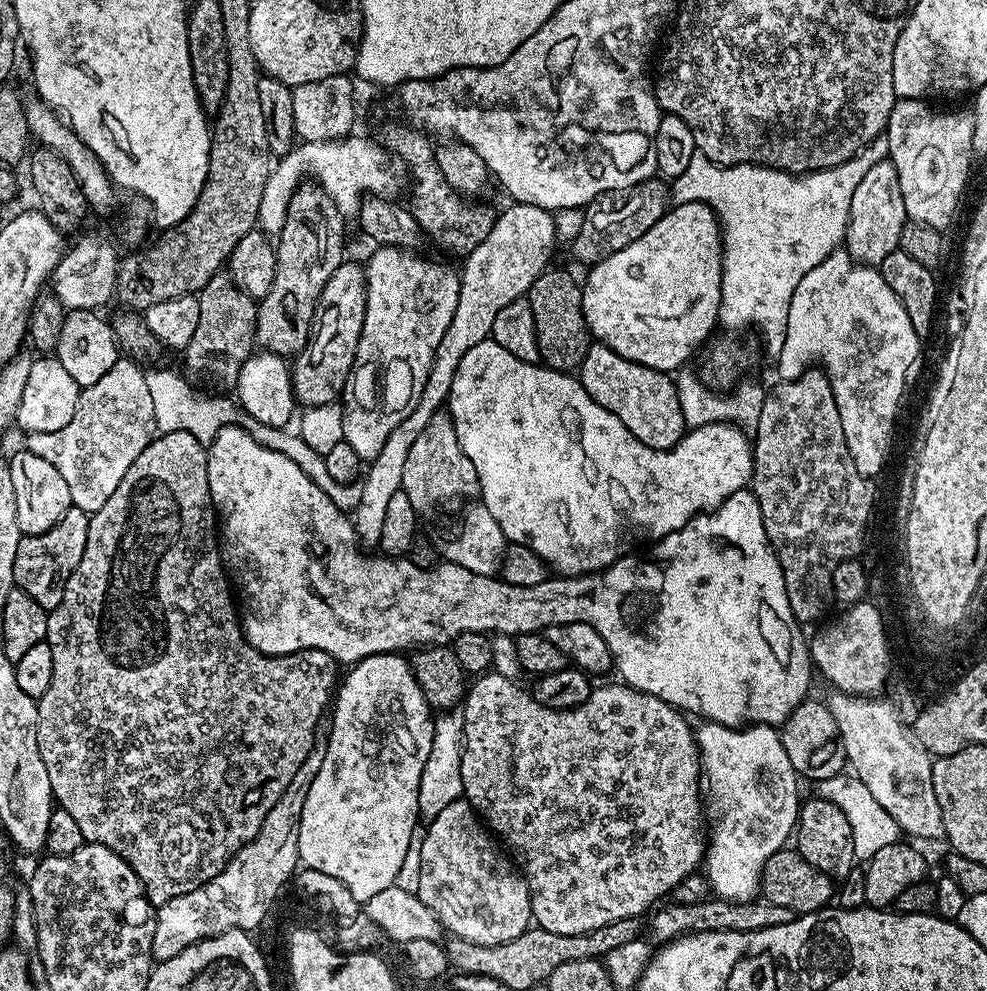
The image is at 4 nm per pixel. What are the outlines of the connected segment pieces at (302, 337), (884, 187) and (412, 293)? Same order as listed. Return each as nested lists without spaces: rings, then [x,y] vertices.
[[[301,187],[292,193],[288,200],[288,209],[280,235],[275,237],[276,269],[274,270],[274,286],[270,286],[270,294],[262,298],[256,305],[256,343],[257,349],[273,352],[274,355],[294,358],[308,344],[312,335],[312,321],[316,319],[316,307],[322,298],[322,290],[326,290],[326,282],[330,282],[330,274],[345,263],[344,256],[344,224],[338,206],[319,187]]]
[[[891,159],[870,166],[870,171],[854,189],[854,198],[850,198],[850,218],[843,239],[846,250],[860,264],[878,266],[886,254],[899,249],[902,226],[907,223],[906,202],[902,202],[898,170],[894,170]]]
[[[380,246],[375,251],[364,264],[366,318],[362,322],[362,338],[358,338],[354,366],[342,393],[342,434],[361,462],[378,458],[386,438],[390,438],[391,432],[407,418],[410,410],[414,410],[426,386],[438,342],[442,342],[442,334],[446,334],[446,326],[450,326],[450,318],[454,318],[460,293],[460,274],[455,267],[443,268],[432,260],[423,260],[416,256],[420,254],[406,248]]]

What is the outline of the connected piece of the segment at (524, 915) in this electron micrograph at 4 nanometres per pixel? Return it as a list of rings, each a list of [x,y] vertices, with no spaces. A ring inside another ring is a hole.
[[[461,798],[450,802],[450,806],[442,810],[442,814],[427,821],[423,834],[422,874],[418,878],[416,895],[440,919],[441,925],[447,931],[449,928],[453,937],[477,943],[478,946],[492,947],[498,946],[499,943],[511,942],[529,929],[533,918],[528,883],[467,800]]]

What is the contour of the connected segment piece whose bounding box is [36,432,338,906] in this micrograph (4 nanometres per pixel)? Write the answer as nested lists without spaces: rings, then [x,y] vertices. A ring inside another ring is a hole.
[[[164,432],[153,438],[146,446],[146,450],[142,450],[142,454],[138,454],[138,458],[134,458],[134,465],[136,465],[136,468],[130,466],[130,470],[126,470],[126,478],[122,478],[118,490],[114,490],[114,494],[110,494],[106,506],[102,506],[102,510],[91,513],[88,522],[88,541],[86,542],[86,551],[82,553],[82,562],[78,562],[78,570],[74,570],[74,574],[70,574],[70,578],[66,582],[66,590],[62,594],[62,602],[48,612],[48,639],[46,643],[50,646],[50,654],[54,654],[54,675],[50,677],[50,686],[46,690],[46,694],[42,694],[42,698],[36,705],[36,741],[38,742],[38,754],[42,754],[42,762],[46,765],[46,774],[50,774],[53,801],[59,808],[66,810],[66,814],[70,814],[70,818],[74,818],[78,830],[82,830],[82,838],[85,842],[105,844],[107,848],[114,850],[114,854],[121,856],[134,870],[134,874],[138,874],[138,878],[144,883],[144,894],[148,897],[149,902],[153,906],[159,906],[170,902],[170,898],[178,898],[178,894],[198,890],[198,886],[210,882],[210,878],[218,875],[240,848],[246,846],[260,833],[262,822],[266,822],[266,814],[270,814],[270,810],[274,810],[274,802],[278,802],[278,798],[282,798],[282,790],[286,790],[286,786],[290,786],[294,774],[298,774],[298,766],[302,766],[302,762],[306,762],[310,750],[318,743],[316,727],[320,724],[320,715],[323,712],[325,715],[333,703],[334,689],[338,684],[338,676],[336,680],[338,664],[330,654],[326,654],[317,648],[302,650],[285,656],[263,656],[258,649],[248,645],[244,638],[242,620],[238,615],[237,605],[236,608],[232,605],[232,592],[228,589],[230,580],[226,575],[222,548],[217,540],[218,517],[211,505],[208,454],[201,440],[194,438],[194,434],[189,432]]]

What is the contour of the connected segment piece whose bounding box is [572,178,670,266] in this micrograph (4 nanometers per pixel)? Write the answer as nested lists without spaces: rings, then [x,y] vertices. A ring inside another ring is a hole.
[[[658,178],[644,180],[633,187],[622,190],[608,190],[585,205],[582,230],[572,245],[575,258],[583,266],[591,266],[617,253],[630,242],[636,241],[650,230],[667,212],[670,202],[670,190],[665,181]]]

